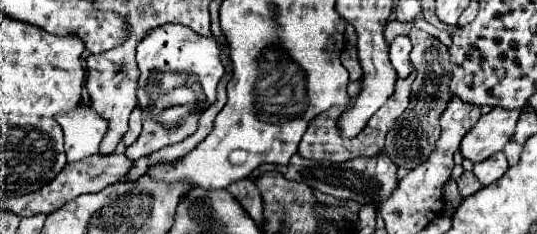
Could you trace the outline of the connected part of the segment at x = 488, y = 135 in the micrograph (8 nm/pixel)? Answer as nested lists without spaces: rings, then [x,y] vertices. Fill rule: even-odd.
[[[493,108],[489,114],[481,116],[479,122],[465,134],[459,152],[473,164],[487,160],[511,140],[515,124],[521,110]]]

